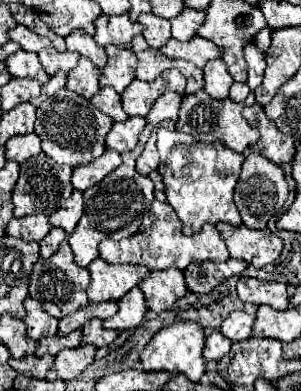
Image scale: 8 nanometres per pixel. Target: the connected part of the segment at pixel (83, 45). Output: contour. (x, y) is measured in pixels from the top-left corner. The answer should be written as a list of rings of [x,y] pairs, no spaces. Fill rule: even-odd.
[[[77,29],[73,31],[69,37],[65,37],[65,43],[67,43],[67,51],[75,51],[87,59],[91,59],[99,69],[105,65],[107,61],[107,55],[105,55],[105,49],[99,47],[93,37],[89,33],[85,33],[83,29]]]

